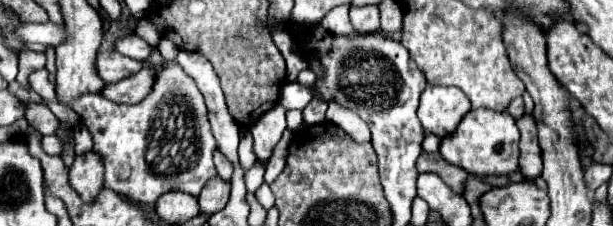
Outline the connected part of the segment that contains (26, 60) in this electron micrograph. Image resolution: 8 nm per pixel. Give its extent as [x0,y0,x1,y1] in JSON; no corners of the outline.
[16,51,46,85]

